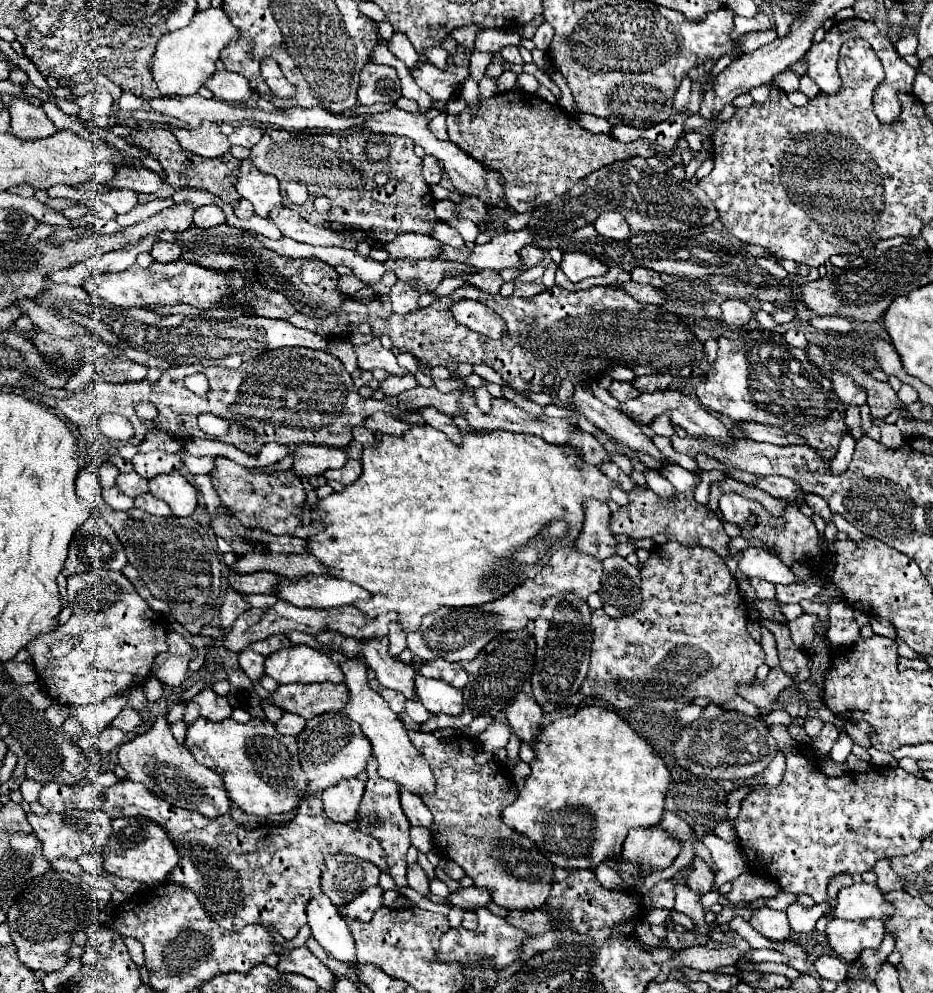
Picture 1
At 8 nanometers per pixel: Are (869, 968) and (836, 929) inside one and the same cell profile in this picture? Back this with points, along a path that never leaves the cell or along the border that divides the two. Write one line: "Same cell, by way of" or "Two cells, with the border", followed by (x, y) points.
Two cells, with the border (852, 963), (859, 957), (859, 954), (863, 950), (879, 948), (886, 933)

